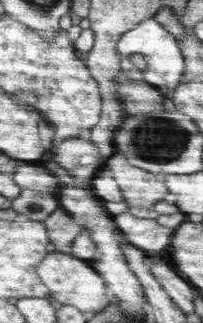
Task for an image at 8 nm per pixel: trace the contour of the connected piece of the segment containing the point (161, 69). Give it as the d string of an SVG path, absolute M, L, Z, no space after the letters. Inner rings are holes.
M153 18L144 19L139 22L133 29L126 31L117 42L117 51L127 58L133 53L141 53L147 58L147 71L149 71L149 77L143 76L143 79L151 85L157 85L157 87L169 87L169 89L161 89L161 91L167 91L173 93L176 87L180 84L179 78L185 71L185 58L179 49L175 36L172 36L158 21Z

